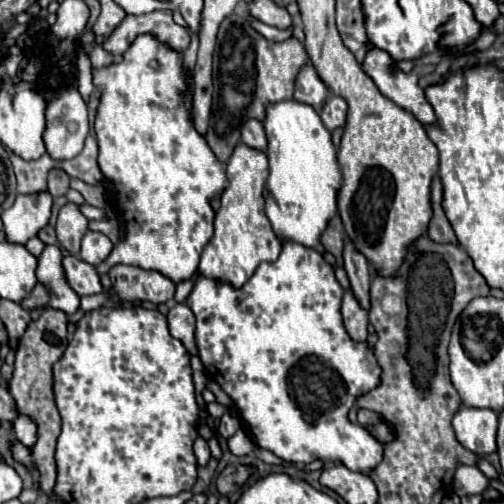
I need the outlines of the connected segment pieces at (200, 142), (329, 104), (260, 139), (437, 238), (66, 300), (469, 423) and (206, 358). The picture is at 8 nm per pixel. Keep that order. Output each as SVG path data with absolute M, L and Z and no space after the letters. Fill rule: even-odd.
M139 35L133 45L129 47L129 51L125 51L123 55L123 61L121 63L115 63L115 65L107 65L103 69L95 69L93 71L93 83L95 87L99 89L99 113L97 113L97 119L95 119L95 133L97 133L97 143L99 143L99 167L103 171L103 175L107 177L109 181L109 195L113 199L113 207L119 215L119 221L125 225L125 237L113 247L109 259L105 259L97 271L101 275L101 281L103 281L103 275L109 273L109 267L117 265L117 263L125 263L125 265L135 265L135 267L141 267L141 269L155 269L155 271L161 271L165 277L169 277L173 283L179 283L179 281L185 281L189 279L191 275L195 275L197 271L197 265L199 265L199 259L201 259L201 251L203 247L209 243L209 239L213 237L213 217L215 217L215 211L211 207L211 201L209 199L215 199L221 195L221 191L227 187L227 179L225 179L225 163L219 161L215 157L215 153L209 149L209 145L205 143L205 139L195 131L191 119L189 119L189 111L185 109L183 105L183 93L187 89L187 83L185 83L185 75L183 75L183 69L181 69L181 63L183 63L183 57L181 53L177 51L169 51L167 47L161 47L161 43L157 43L157 39L153 39L153 35ZM151 63L157 63L157 67L151 67Z
M329 95L325 105L323 105L323 111L321 111L323 125L329 131L333 131L337 127L343 127L345 119L347 119L347 103L337 95Z
M247 121L243 125L243 131L241 131L241 139L245 145L249 145L251 149L257 149L257 151L267 151L267 137L265 137L265 129L263 129L263 123L261 121Z
M434 177L431 186L431 199L433 199L433 219L429 225L429 237L435 243L453 243L459 245L453 227L443 211L443 186L439 177Z
M47 245L37 257L37 281L49 291L49 305L73 315L79 309L79 295L69 287L63 273L63 253L57 245Z
M461 407L461 411L453 417L453 429L457 441L477 453L489 455L497 451L497 413L491 409L475 409L475 407Z
M285 243L279 259L261 263L241 291L235 291L227 283L197 277L185 303L197 317L195 339L205 369L217 375L211 379L233 399L247 433L259 447L289 463L311 463L315 459L339 461L351 471L369 475L383 459L383 445L361 425L349 423L347 411L353 407L357 395L377 387L381 369L365 343L353 343L345 335L339 313L341 299L343 287L321 253L299 243Z

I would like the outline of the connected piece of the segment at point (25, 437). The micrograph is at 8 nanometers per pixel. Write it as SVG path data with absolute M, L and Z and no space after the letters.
M25 415L17 417L13 427L15 427L17 439L19 439L23 445L27 445L27 447L33 447L33 445L35 445L35 441L37 441L37 427L35 427L35 423L33 423L29 417L25 417Z

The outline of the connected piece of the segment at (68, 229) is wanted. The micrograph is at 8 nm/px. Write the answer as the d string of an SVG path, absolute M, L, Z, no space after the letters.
M67 203L59 215L57 215L57 223L55 223L55 231L57 231L57 241L63 249L67 249L71 255L79 255L81 249L81 239L87 231L87 217L79 211L77 205Z

